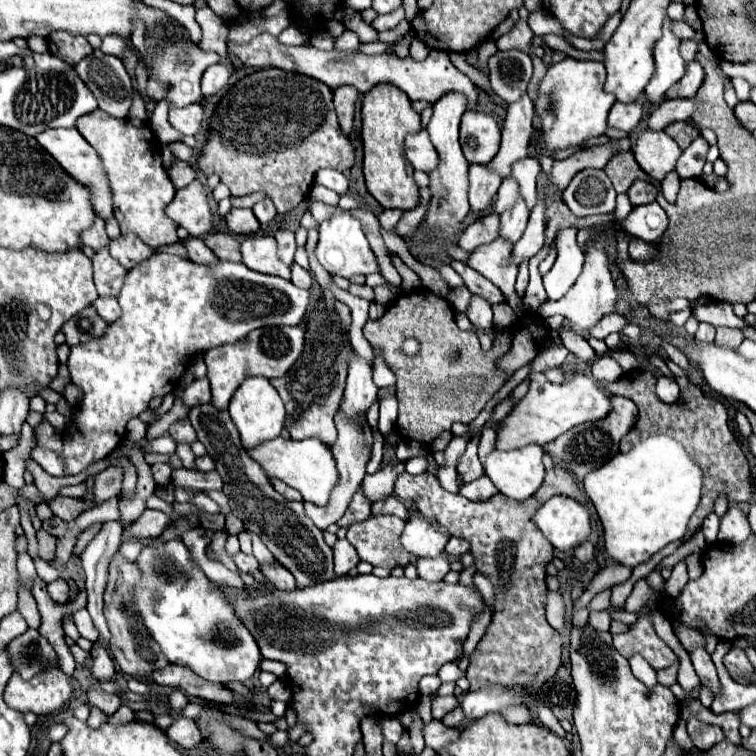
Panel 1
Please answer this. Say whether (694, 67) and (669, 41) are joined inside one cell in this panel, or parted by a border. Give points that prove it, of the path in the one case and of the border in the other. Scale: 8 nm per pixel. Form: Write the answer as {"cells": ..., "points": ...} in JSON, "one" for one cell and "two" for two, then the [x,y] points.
{"cells":"two","points":[[666,99],[666,93],[669,91],[669,88],[672,88],[685,75],[686,63]]}

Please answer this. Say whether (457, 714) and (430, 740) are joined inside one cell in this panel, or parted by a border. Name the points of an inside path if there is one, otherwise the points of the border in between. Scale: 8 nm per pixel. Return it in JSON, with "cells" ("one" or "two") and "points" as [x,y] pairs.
{"cells":"two","points":[[441,721],[445,726],[451,728],[462,728]]}

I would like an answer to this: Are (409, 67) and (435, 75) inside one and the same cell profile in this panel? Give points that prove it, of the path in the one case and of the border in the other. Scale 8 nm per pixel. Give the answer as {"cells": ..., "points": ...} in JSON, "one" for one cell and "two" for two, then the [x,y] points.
{"cells":"one","points":[[422,73]]}

